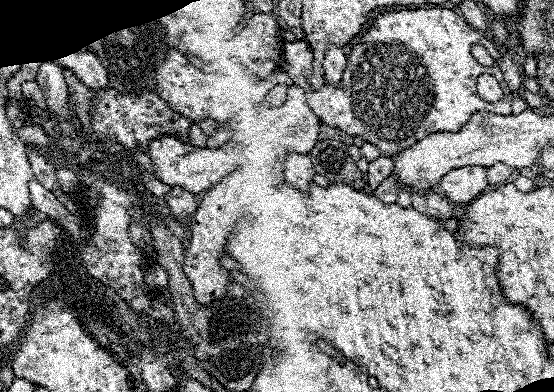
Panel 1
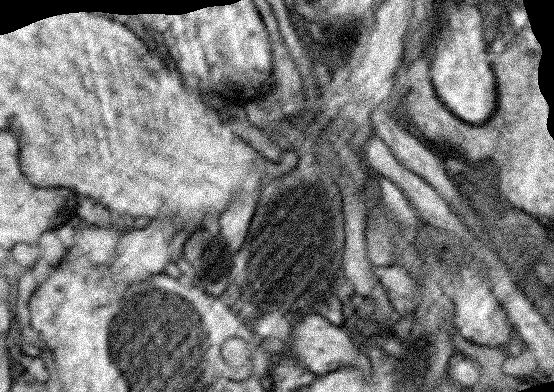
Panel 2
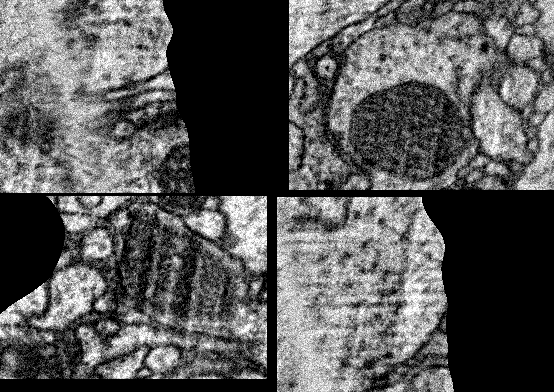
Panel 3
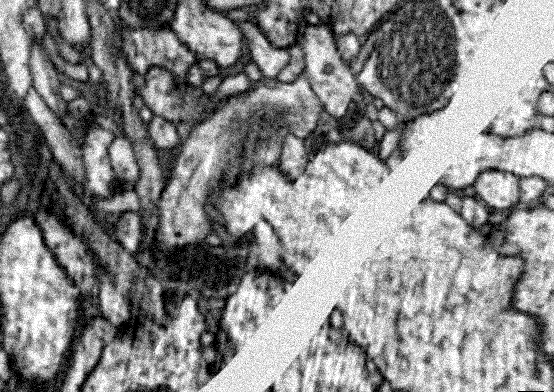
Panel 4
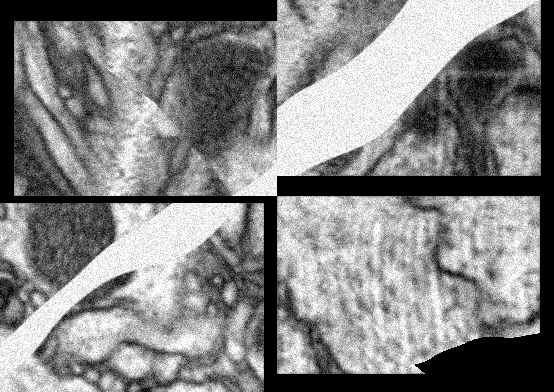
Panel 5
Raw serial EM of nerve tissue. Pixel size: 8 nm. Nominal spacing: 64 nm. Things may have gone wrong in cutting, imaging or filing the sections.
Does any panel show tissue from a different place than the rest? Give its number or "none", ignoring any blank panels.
none

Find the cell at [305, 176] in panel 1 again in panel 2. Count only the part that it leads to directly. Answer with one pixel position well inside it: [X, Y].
[233, 222]

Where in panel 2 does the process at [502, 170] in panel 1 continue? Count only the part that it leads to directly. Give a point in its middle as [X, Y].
[52, 250]

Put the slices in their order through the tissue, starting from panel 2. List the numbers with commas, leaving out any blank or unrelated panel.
2, 3, 5, 4, 1

